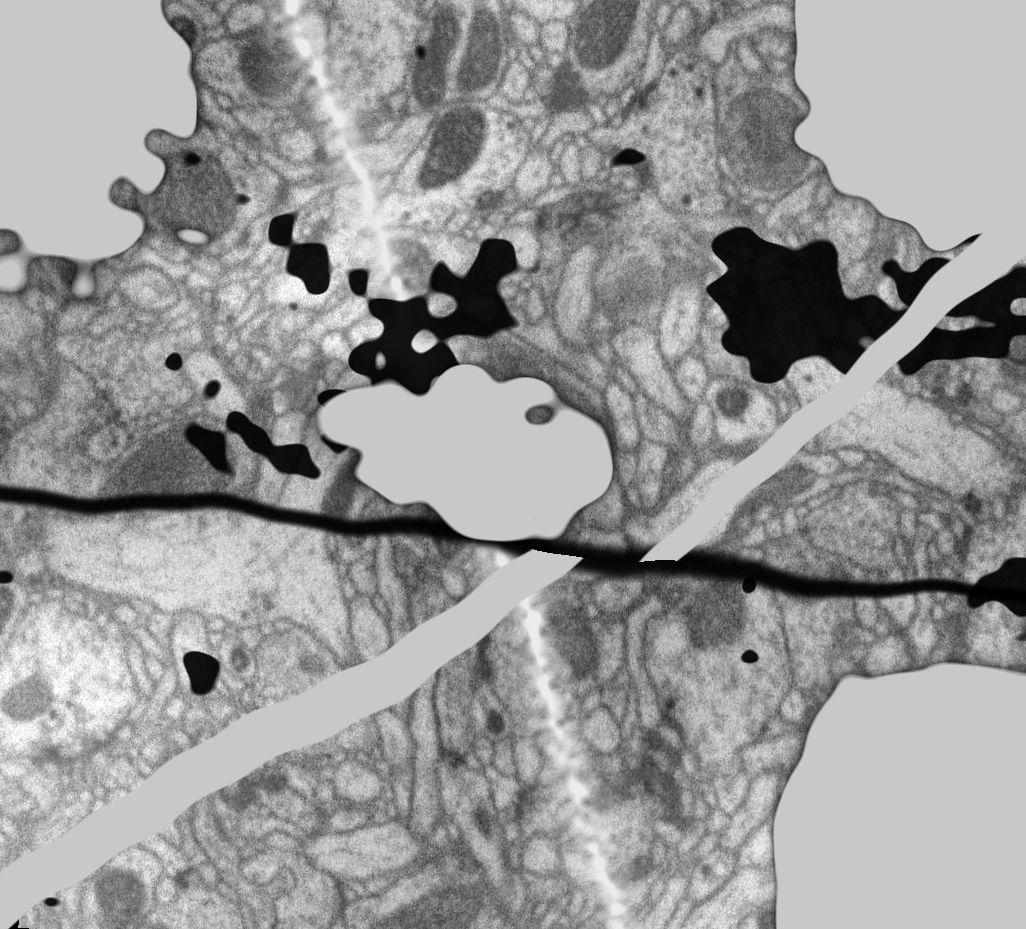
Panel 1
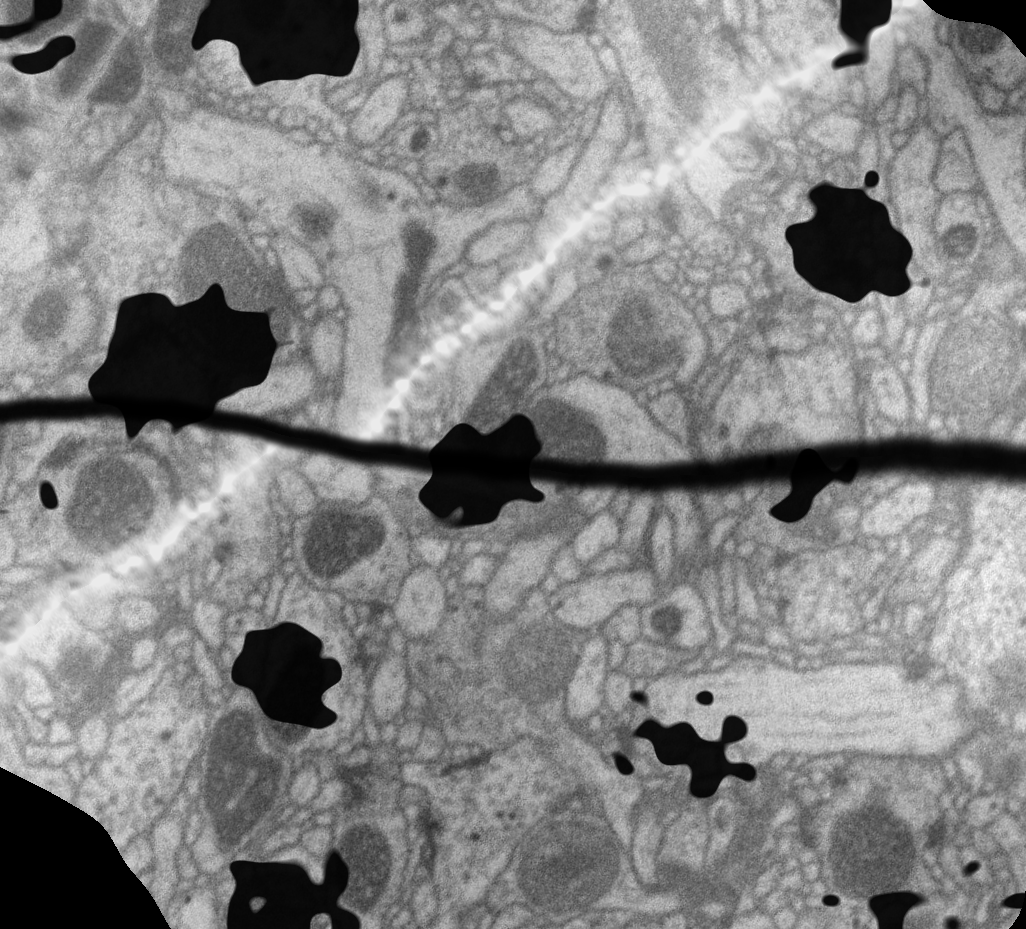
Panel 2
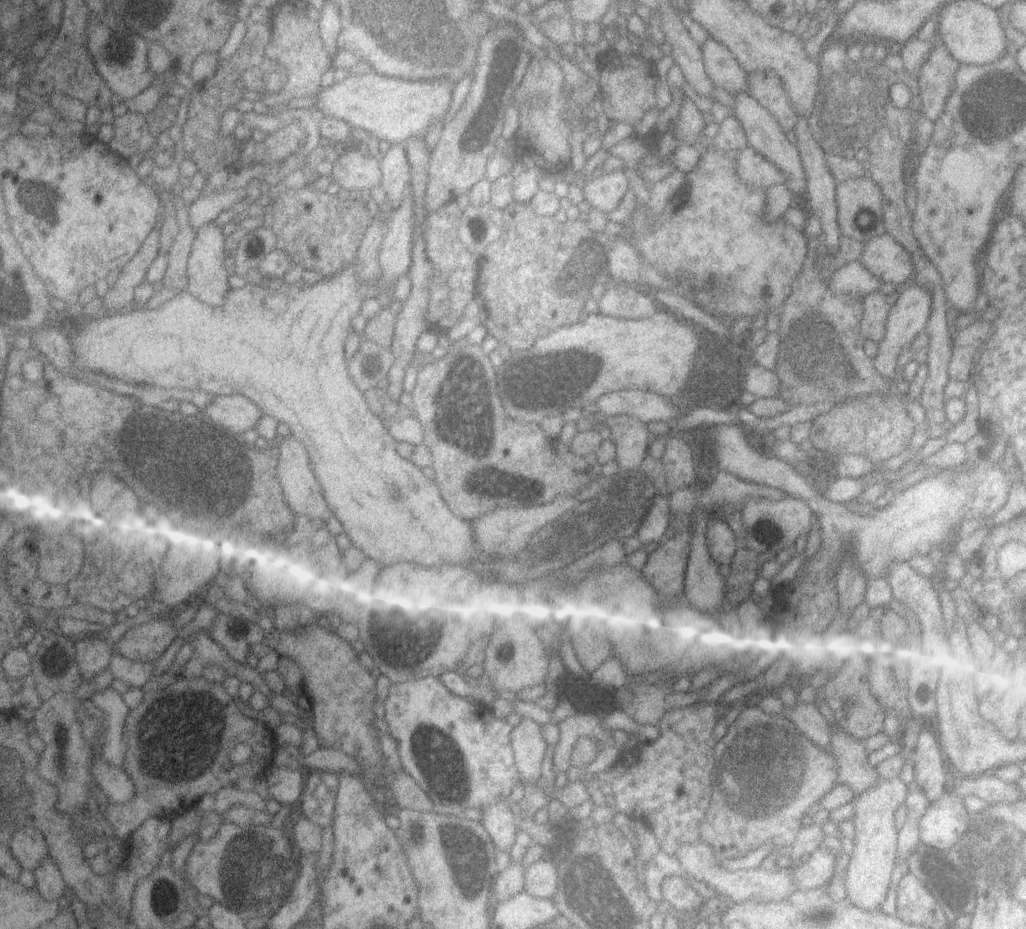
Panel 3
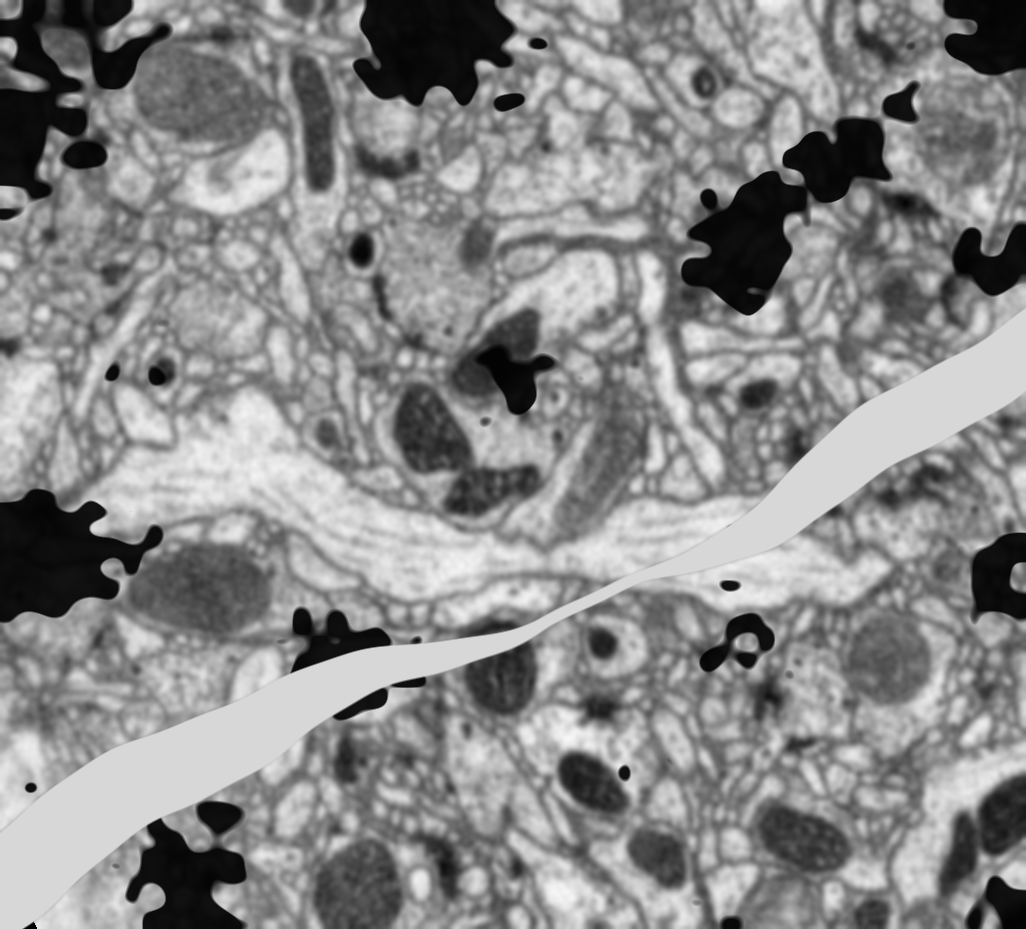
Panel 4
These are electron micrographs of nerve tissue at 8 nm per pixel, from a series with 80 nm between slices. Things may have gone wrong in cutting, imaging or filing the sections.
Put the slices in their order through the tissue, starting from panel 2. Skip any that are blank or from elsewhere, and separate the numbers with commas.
2, 1, 3, 4

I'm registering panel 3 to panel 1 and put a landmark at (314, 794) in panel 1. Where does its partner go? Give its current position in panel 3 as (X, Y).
(309, 155)

